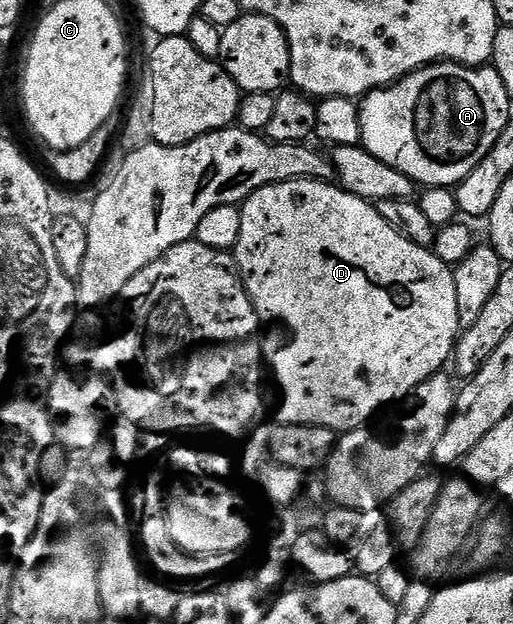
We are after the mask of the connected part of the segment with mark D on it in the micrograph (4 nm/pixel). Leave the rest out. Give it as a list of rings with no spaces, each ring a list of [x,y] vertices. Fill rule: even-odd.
[[[286,180],[280,184],[270,184],[264,188],[258,188],[257,191],[247,197],[242,205],[243,213],[241,214],[241,238],[237,238],[237,246],[233,249],[235,258],[235,266],[240,276],[243,278],[243,288],[251,295],[251,301],[255,307],[255,313],[259,315],[260,321],[265,325],[265,339],[263,340],[263,351],[265,353],[265,364],[269,369],[269,376],[275,379],[275,384],[279,387],[279,424],[316,424],[317,426],[325,426],[336,430],[350,430],[353,428],[362,428],[378,414],[382,408],[387,408],[390,404],[395,404],[398,400],[406,401],[408,397],[414,393],[415,389],[420,388],[430,376],[435,376],[444,371],[443,363],[452,359],[456,343],[461,335],[459,327],[459,315],[457,314],[457,286],[455,285],[454,271],[445,262],[441,262],[441,258],[437,258],[431,248],[422,248],[413,242],[409,242],[409,238],[405,238],[397,230],[393,230],[393,226],[389,226],[389,222],[385,222],[385,218],[381,218],[378,207],[370,200],[362,200],[357,198],[353,193],[346,192],[341,186],[336,186],[331,182],[321,180]]]

